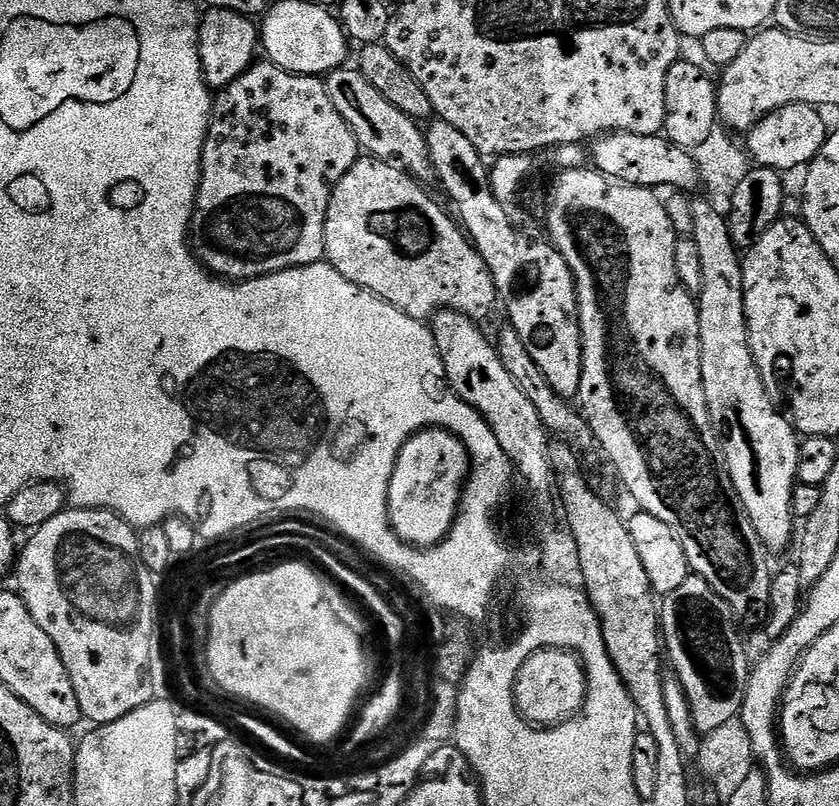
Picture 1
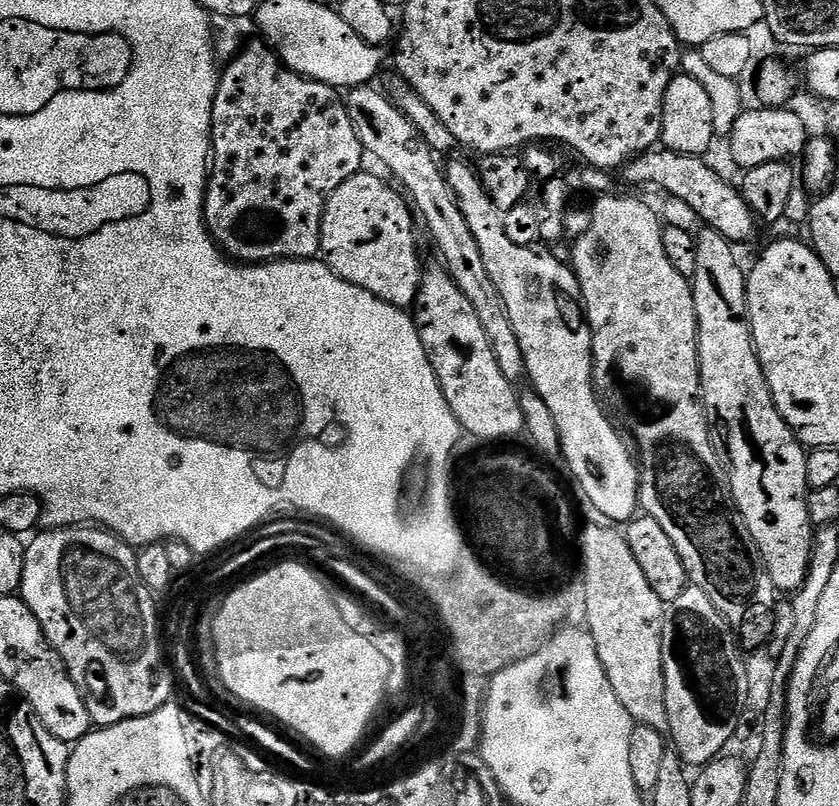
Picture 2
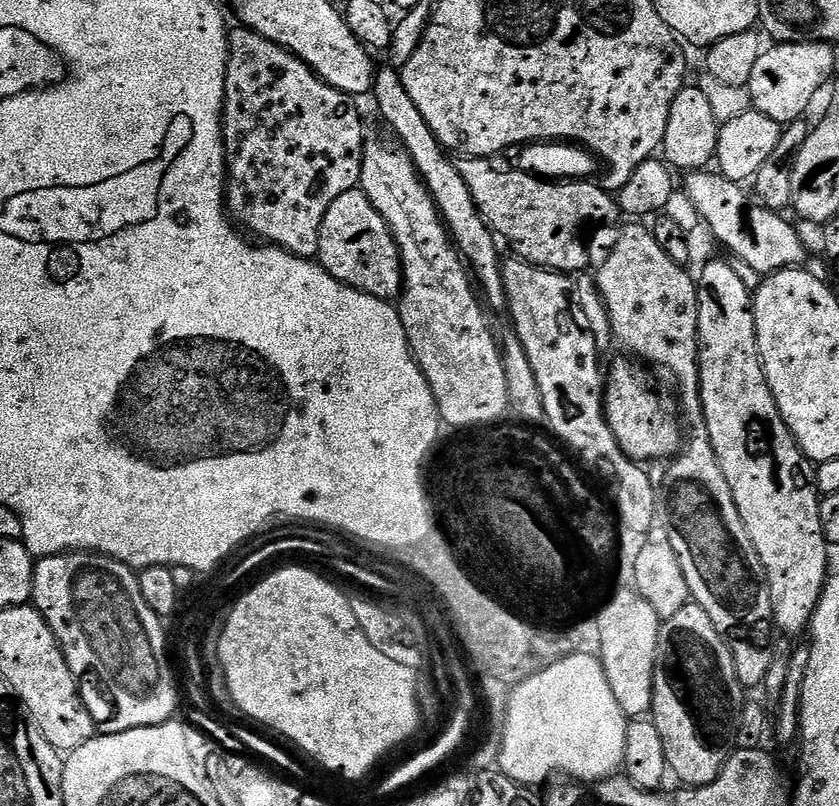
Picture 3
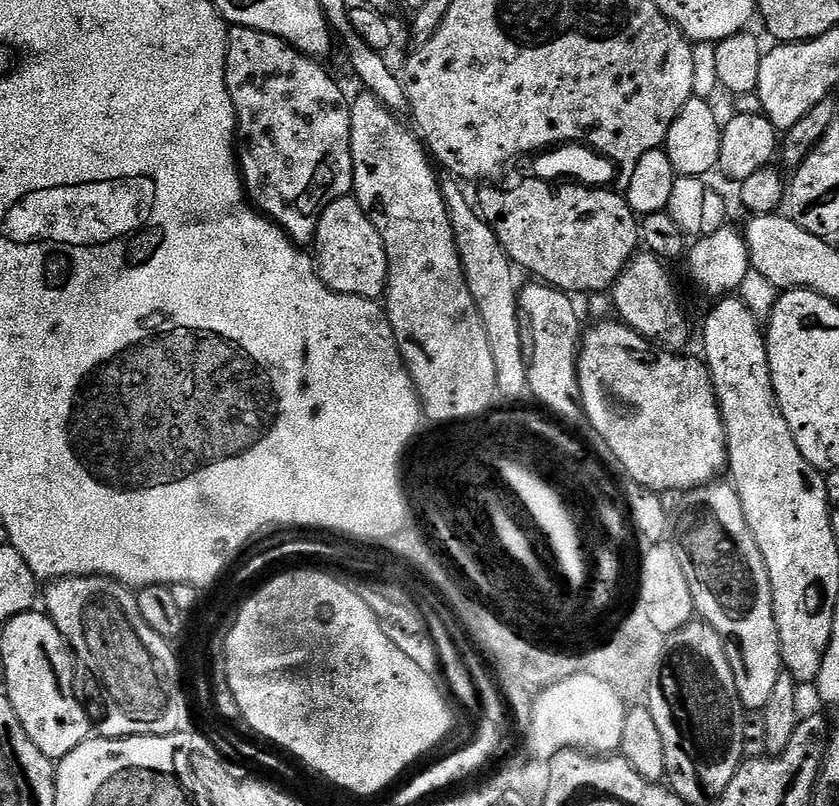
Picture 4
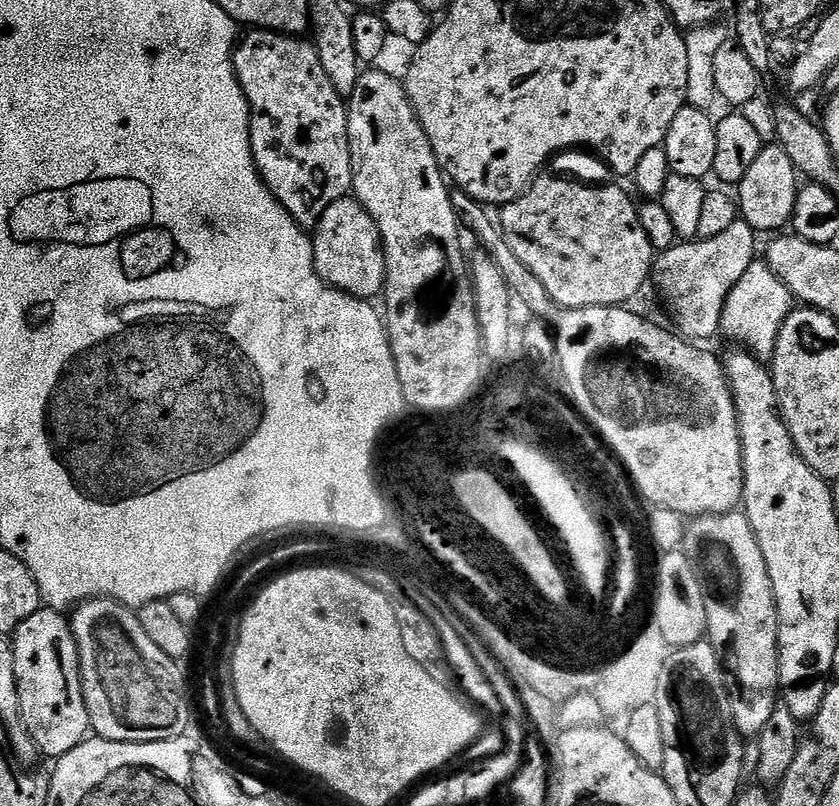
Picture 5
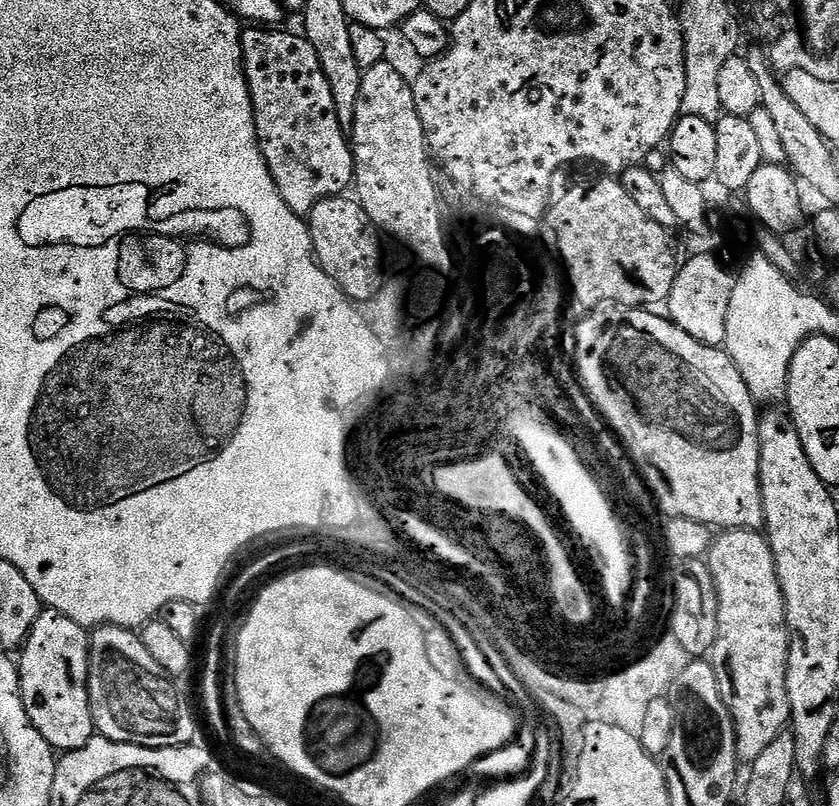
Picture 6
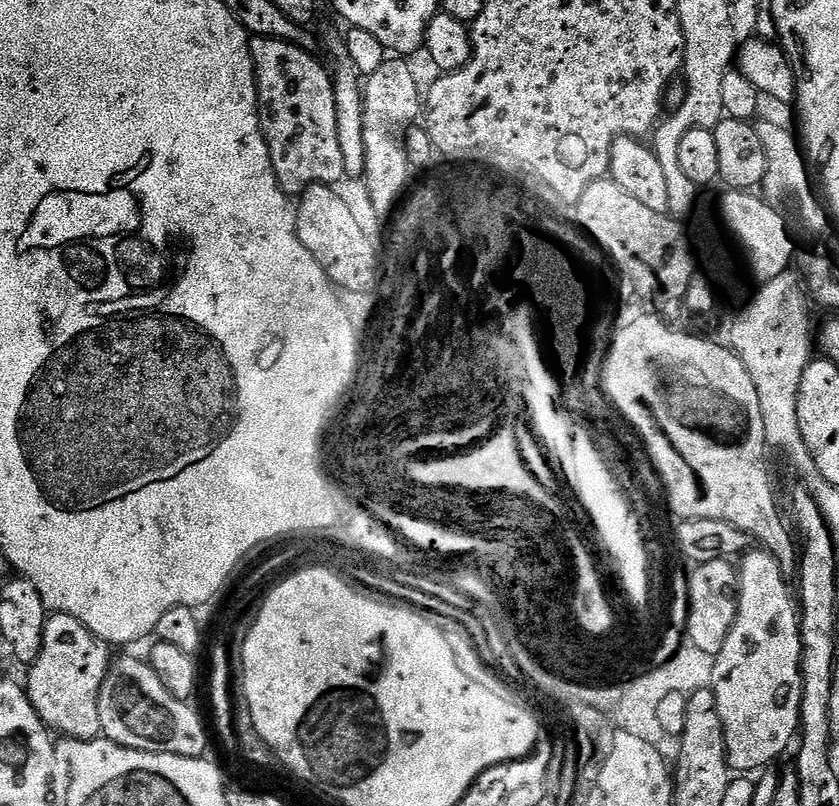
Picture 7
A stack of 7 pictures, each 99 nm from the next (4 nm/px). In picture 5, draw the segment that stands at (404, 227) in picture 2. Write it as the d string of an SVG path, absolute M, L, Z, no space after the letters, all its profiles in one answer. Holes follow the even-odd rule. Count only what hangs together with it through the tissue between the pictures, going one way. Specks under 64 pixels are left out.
M355 198L335 200L322 214L314 229L316 273L332 287L371 301L384 291L388 265L384 258L384 245L374 218Z

